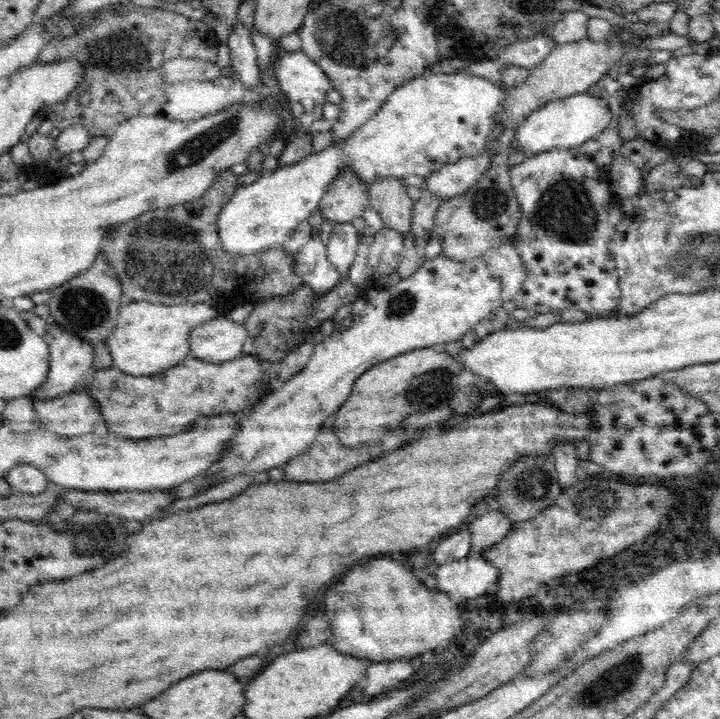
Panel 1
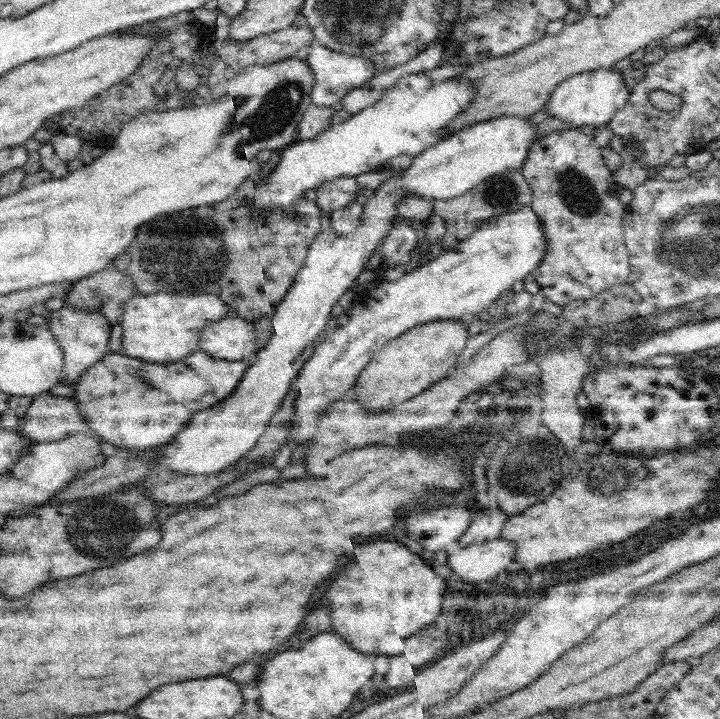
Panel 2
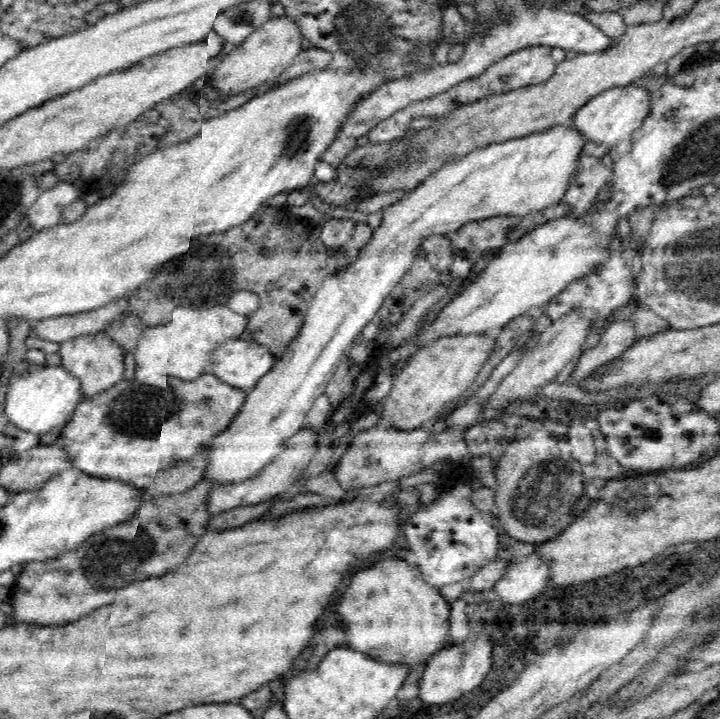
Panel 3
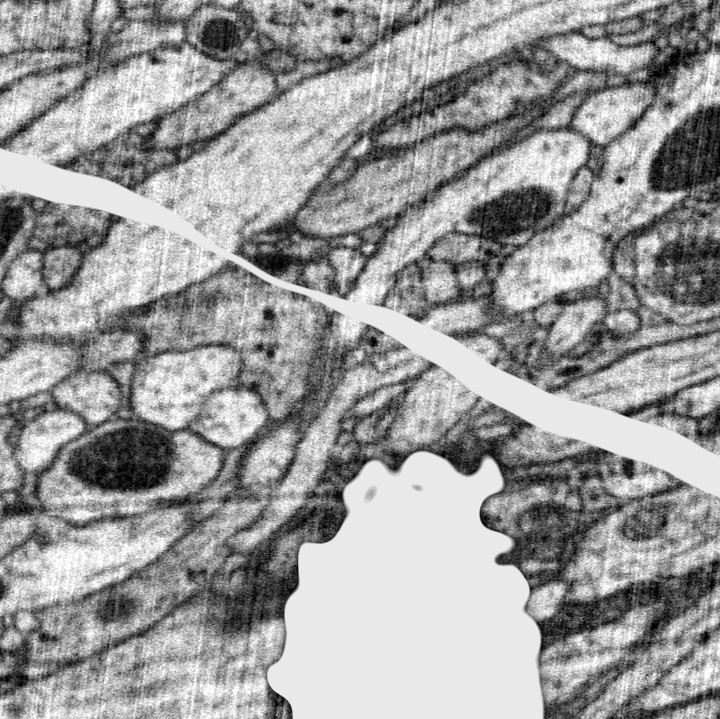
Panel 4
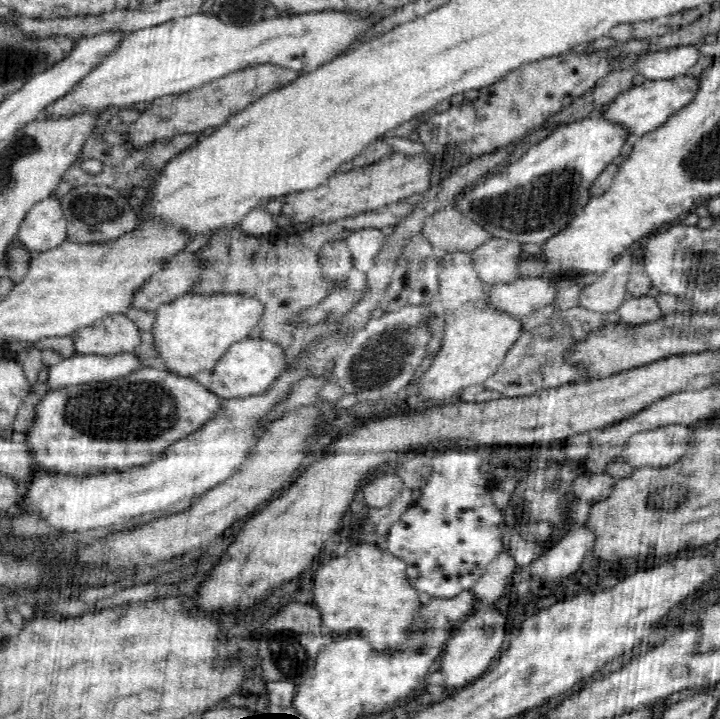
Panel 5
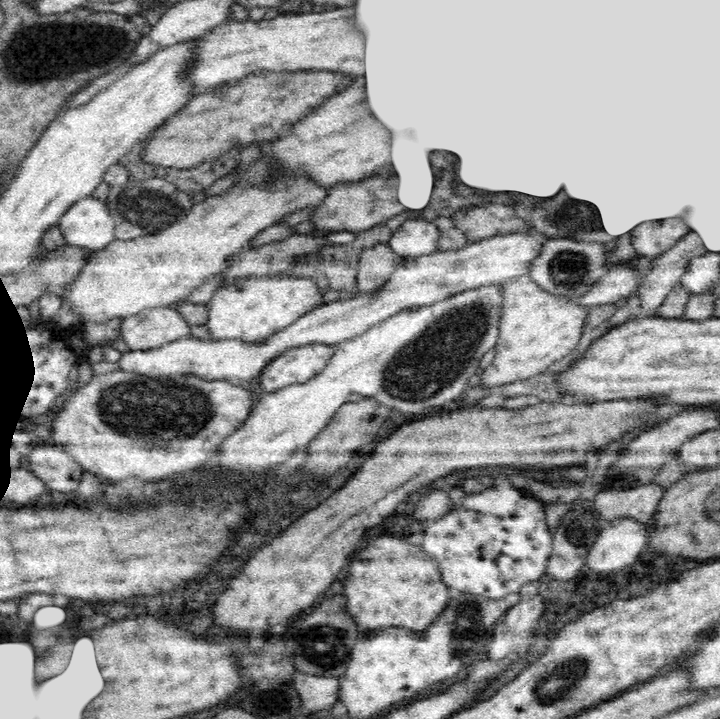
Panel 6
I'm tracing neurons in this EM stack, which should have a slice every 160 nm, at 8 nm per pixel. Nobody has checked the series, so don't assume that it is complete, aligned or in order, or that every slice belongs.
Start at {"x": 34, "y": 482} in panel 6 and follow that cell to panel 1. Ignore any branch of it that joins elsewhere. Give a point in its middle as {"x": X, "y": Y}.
{"x": 76, "y": 414}

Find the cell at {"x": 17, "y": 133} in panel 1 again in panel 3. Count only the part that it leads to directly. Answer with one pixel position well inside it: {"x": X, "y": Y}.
{"x": 62, "y": 125}

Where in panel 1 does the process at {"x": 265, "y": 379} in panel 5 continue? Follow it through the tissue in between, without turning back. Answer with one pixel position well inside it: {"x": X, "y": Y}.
{"x": 218, "y": 341}

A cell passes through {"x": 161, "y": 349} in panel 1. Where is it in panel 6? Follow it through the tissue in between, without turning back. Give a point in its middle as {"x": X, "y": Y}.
{"x": 254, "y": 309}

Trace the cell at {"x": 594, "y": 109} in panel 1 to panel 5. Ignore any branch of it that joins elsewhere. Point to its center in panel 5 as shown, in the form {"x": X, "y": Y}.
{"x": 644, "y": 108}

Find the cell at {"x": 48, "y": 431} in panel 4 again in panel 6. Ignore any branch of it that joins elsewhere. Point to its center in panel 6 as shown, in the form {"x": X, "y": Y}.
{"x": 438, "y": 276}

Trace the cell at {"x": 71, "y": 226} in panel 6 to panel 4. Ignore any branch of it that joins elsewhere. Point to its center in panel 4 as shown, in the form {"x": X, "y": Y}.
{"x": 27, "y": 274}

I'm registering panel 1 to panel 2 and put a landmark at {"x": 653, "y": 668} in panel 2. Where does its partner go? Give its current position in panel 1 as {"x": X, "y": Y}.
{"x": 651, "y": 684}

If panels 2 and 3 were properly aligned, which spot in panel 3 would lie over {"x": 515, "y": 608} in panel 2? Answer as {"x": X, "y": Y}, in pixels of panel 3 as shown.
{"x": 537, "y": 636}

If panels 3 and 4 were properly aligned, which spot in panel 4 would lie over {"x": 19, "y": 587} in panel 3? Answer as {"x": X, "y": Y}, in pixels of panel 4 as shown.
{"x": 18, "y": 645}

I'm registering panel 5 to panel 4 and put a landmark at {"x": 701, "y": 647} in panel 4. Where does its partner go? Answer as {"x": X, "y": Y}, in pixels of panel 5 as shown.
{"x": 697, "y": 633}

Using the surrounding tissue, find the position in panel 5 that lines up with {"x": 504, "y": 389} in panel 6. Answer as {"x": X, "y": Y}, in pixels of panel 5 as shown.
{"x": 460, "y": 385}

